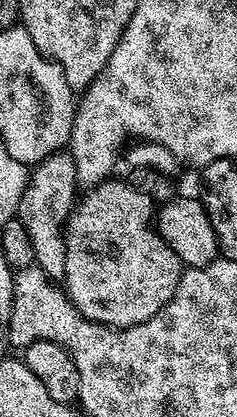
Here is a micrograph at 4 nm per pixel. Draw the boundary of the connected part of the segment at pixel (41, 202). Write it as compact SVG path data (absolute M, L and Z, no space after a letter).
M58 153L47 157L32 168L29 184L19 201L16 218L21 220L31 237L36 266L45 270L45 274L54 281L65 277L65 224L79 193L75 161L68 153Z

